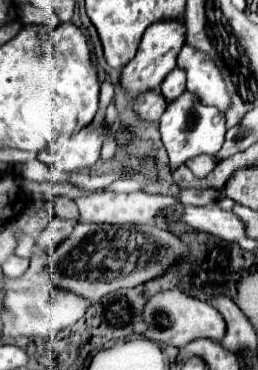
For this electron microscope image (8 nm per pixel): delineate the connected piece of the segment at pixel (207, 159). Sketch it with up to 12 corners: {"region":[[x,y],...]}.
{"region":[[197,156],[187,166],[197,178],[215,168],[213,156]]}

